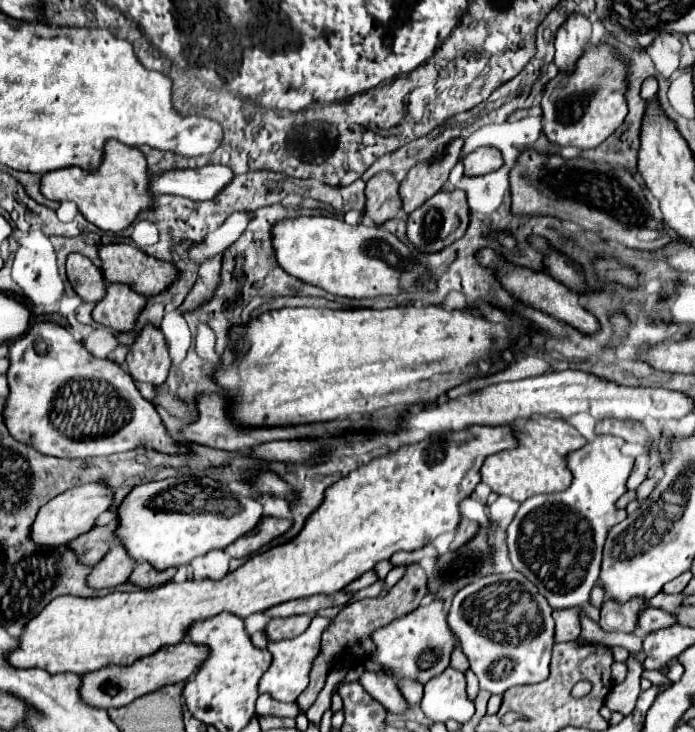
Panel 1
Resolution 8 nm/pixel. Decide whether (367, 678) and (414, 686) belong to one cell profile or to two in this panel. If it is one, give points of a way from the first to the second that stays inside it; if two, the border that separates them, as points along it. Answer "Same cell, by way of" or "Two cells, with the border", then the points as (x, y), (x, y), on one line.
Two cells, with the border (396, 680), (400, 692), (404, 695), (404, 698), (411, 704), (411, 707)

